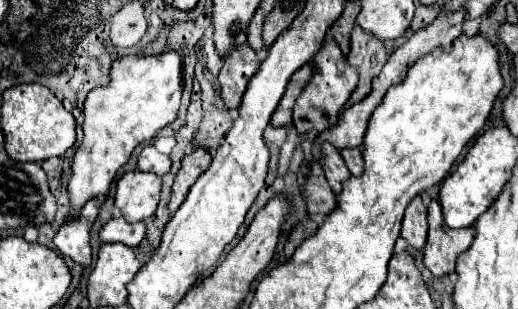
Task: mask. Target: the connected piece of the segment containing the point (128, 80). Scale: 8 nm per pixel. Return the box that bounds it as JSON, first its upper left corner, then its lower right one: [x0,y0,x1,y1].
[53,52,183,268]

